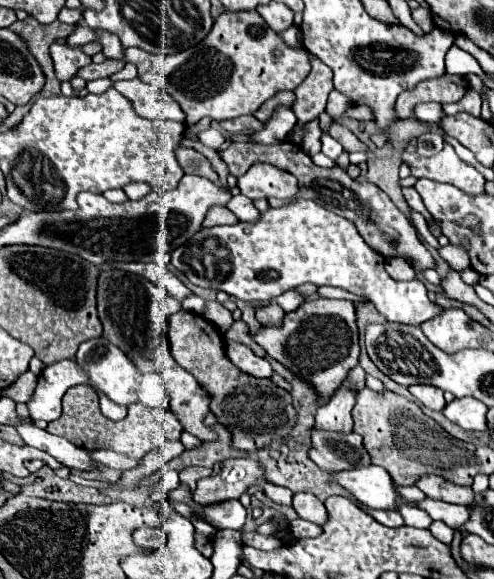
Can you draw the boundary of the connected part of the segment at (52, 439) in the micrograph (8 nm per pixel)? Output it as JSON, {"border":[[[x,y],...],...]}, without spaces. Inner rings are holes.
{"border":[[[22,419],[16,425],[16,429],[18,429],[20,437],[26,441],[26,445],[36,447],[36,449],[52,455],[64,467],[76,469],[76,471],[92,471],[92,469],[96,469],[96,461],[90,457],[90,453],[86,449],[80,449],[74,443],[66,441],[64,437],[48,433],[46,429],[34,427],[30,419]]]}

